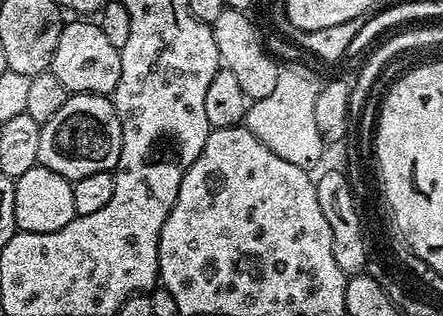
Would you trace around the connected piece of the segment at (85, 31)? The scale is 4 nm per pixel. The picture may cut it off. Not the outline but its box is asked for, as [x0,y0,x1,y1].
[51,20,121,95]

